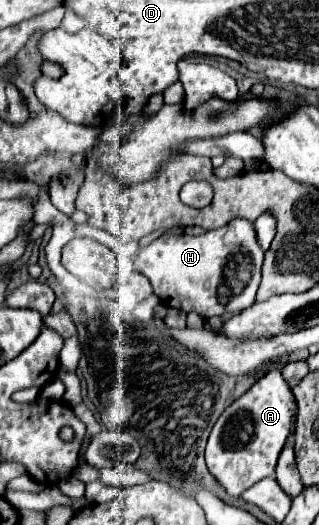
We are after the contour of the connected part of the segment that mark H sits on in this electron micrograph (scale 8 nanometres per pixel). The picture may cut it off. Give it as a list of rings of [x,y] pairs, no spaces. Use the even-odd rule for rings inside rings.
[[[233,218],[225,228],[207,230],[201,236],[187,236],[187,234],[171,234],[161,236],[153,240],[149,246],[139,250],[139,254],[133,260],[135,270],[145,274],[155,290],[155,294],[161,298],[163,304],[181,308],[183,312],[197,312],[203,318],[211,316],[229,316],[237,314],[245,308],[249,308],[255,302],[255,292],[259,288],[261,280],[261,264],[263,264],[263,248],[259,246],[257,232],[251,220],[245,218]],[[245,252],[251,256],[253,262],[253,278],[239,294],[223,296],[223,268],[227,264],[227,256]]]

